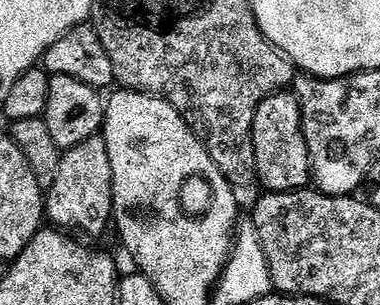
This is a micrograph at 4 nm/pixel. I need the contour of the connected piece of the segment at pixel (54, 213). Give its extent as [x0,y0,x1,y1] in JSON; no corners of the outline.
[44,136,114,238]

